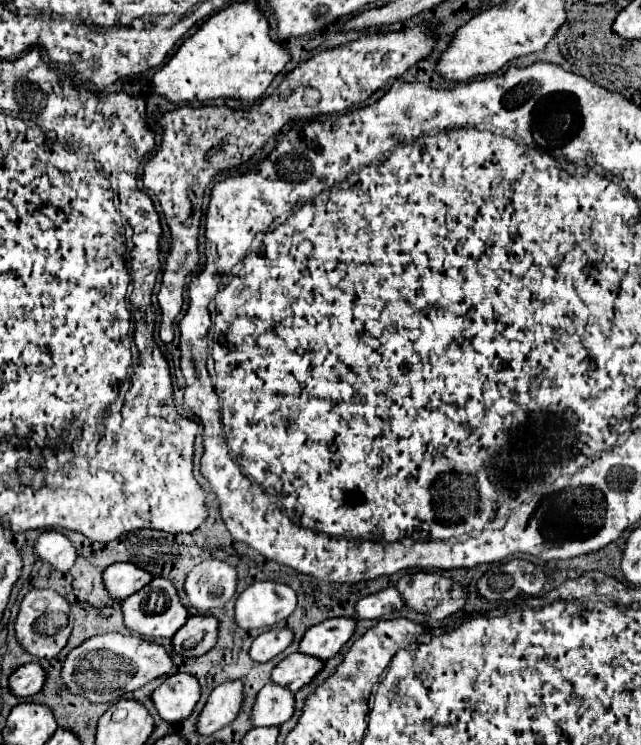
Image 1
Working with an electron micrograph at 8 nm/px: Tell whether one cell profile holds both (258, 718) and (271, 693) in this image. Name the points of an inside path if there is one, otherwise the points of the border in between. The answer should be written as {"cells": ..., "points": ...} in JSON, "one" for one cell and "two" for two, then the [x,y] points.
{"cells":"one","points":[[265,705]]}

